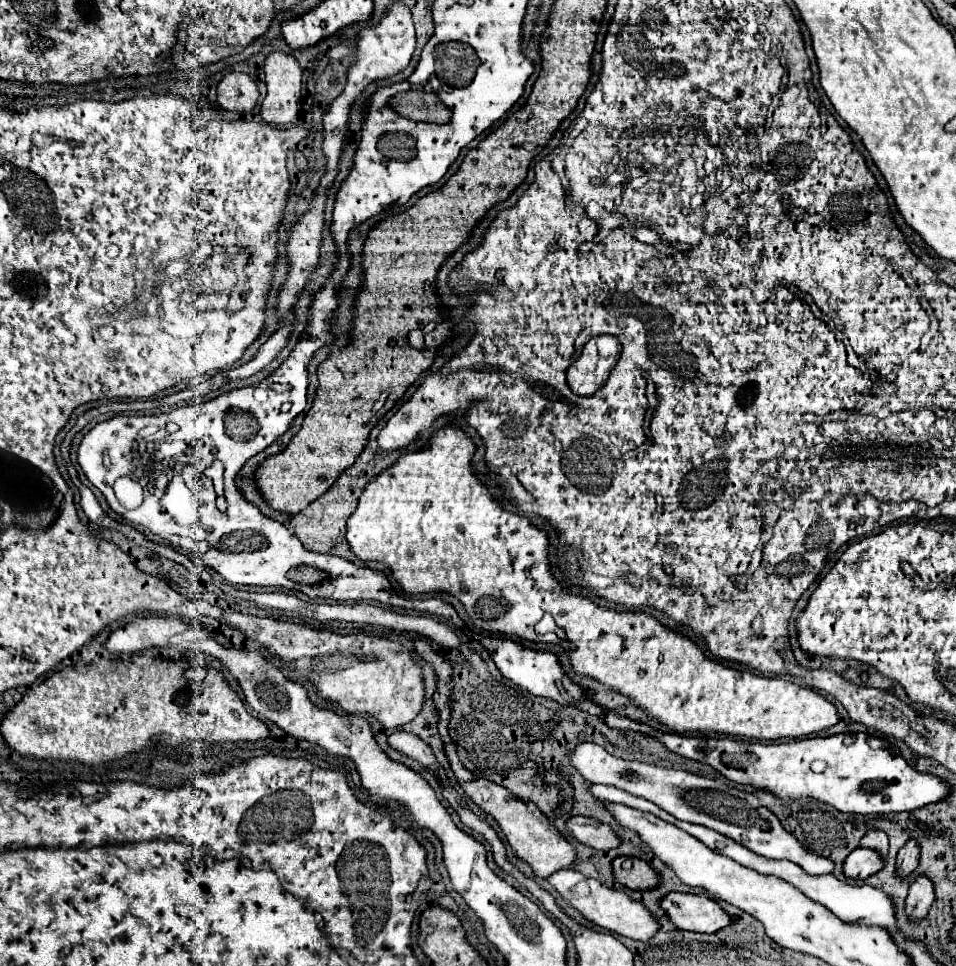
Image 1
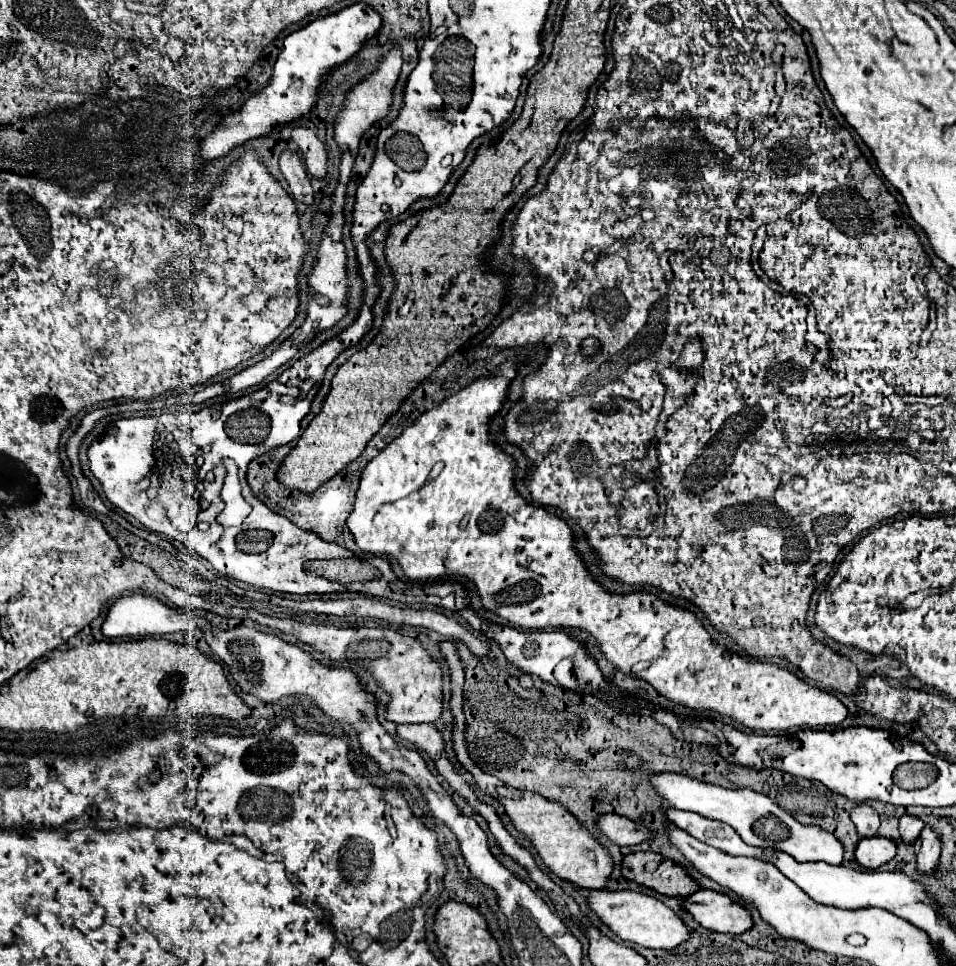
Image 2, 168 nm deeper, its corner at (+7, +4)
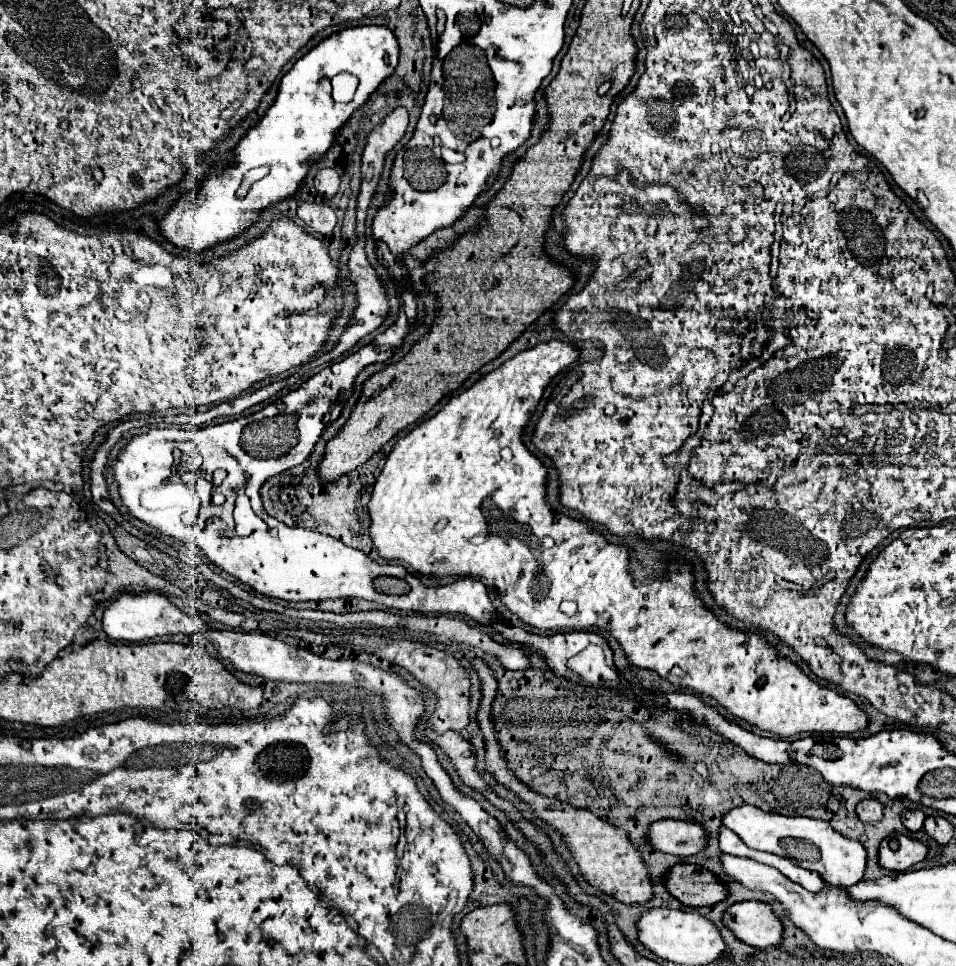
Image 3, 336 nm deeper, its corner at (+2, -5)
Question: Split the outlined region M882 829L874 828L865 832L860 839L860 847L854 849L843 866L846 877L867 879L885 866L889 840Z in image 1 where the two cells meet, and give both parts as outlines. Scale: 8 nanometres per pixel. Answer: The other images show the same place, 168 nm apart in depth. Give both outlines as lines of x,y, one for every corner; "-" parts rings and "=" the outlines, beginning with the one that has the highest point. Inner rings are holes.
874,828
865,832
860,839
860,846
878,851
884,858
888,855
889,840
887,833
882,829
=
860,846
846,858
843,870
847,878
864,880
881,871
885,863
878,851

